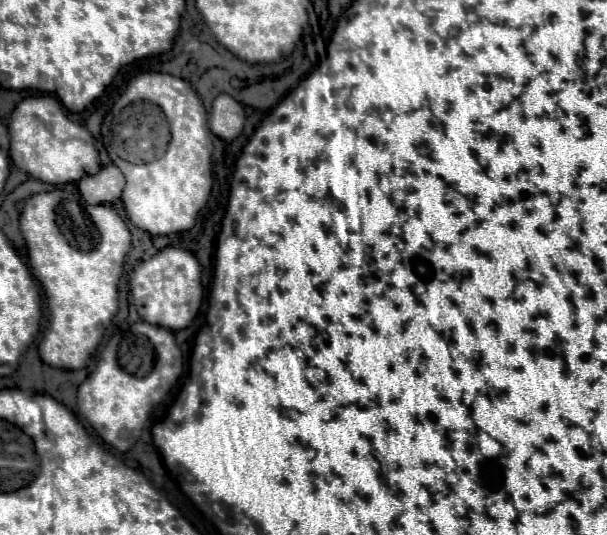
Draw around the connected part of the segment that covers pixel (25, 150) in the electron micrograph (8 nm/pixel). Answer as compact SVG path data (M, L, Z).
M28 96L12 112L10 122L10 158L14 166L48 184L78 182L82 174L100 170L98 152L92 134L72 122L54 96Z

